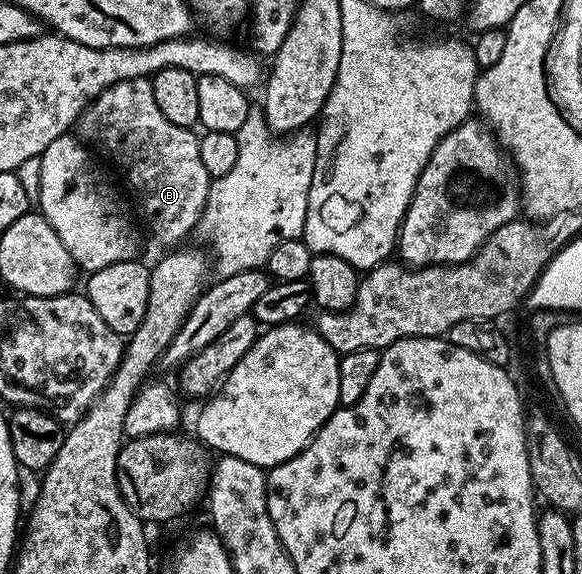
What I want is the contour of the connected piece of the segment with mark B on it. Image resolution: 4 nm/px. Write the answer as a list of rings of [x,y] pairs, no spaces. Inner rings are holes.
[[[151,78],[123,79],[113,87],[107,87],[84,108],[78,120],[79,127],[79,138],[85,144],[97,143],[120,166],[125,181],[132,186],[132,191],[140,202],[140,211],[144,214],[153,237],[160,243],[172,243],[168,245],[183,244],[187,240],[184,238],[195,232],[200,214],[204,212],[210,176],[202,165],[202,156],[198,154],[200,141],[197,132],[174,125],[174,121],[166,121],[162,109],[158,109],[158,101],[154,101]]]

